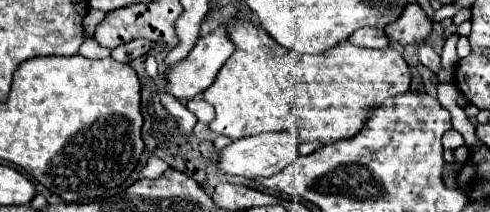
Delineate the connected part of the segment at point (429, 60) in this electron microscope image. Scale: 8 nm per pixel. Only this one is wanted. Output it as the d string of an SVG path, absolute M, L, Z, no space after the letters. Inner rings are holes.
M421 44L419 46L419 62L423 64L423 66L427 66L431 72L439 72L441 70L441 66L439 66L439 62L441 62L441 58L439 58L439 54L431 48L431 44Z

